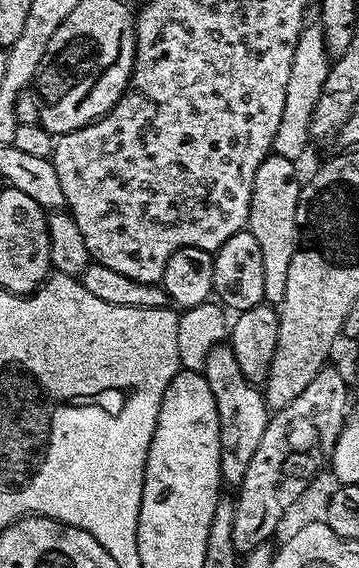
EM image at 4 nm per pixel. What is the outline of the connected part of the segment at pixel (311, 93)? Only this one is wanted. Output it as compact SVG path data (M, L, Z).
M307 24L303 28L302 33L298 36L296 43L296 51L294 52L294 62L292 63L292 71L288 75L288 91L284 99L284 115L280 119L280 127L274 136L273 152L277 156L284 157L289 161L297 162L298 156L306 149L306 144L311 144L310 136L310 120L314 117L314 108L316 107L316 99L320 99L320 91L324 87L324 79L328 79L328 71L332 64L332 58L326 52L326 40L322 34L321 24Z

